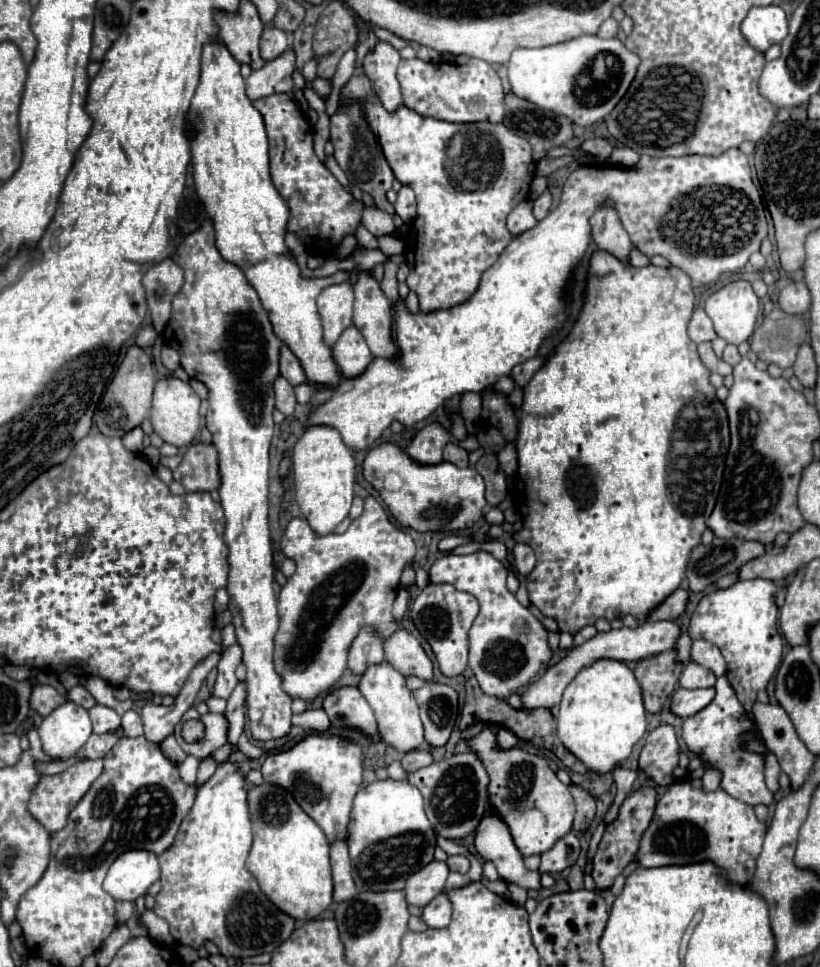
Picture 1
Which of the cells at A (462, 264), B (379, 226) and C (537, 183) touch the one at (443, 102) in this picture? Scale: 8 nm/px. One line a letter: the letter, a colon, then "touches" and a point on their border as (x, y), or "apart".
A: touches (448, 121)
B: apart
C: apart

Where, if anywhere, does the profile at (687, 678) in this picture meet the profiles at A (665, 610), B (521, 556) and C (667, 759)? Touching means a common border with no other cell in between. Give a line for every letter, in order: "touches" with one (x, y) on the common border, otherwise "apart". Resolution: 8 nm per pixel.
A: apart
B: apart
C: apart

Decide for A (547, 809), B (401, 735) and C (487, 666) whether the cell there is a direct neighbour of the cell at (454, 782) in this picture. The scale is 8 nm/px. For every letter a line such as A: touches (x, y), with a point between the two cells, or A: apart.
A: touches (487, 775)
B: apart
C: apart

